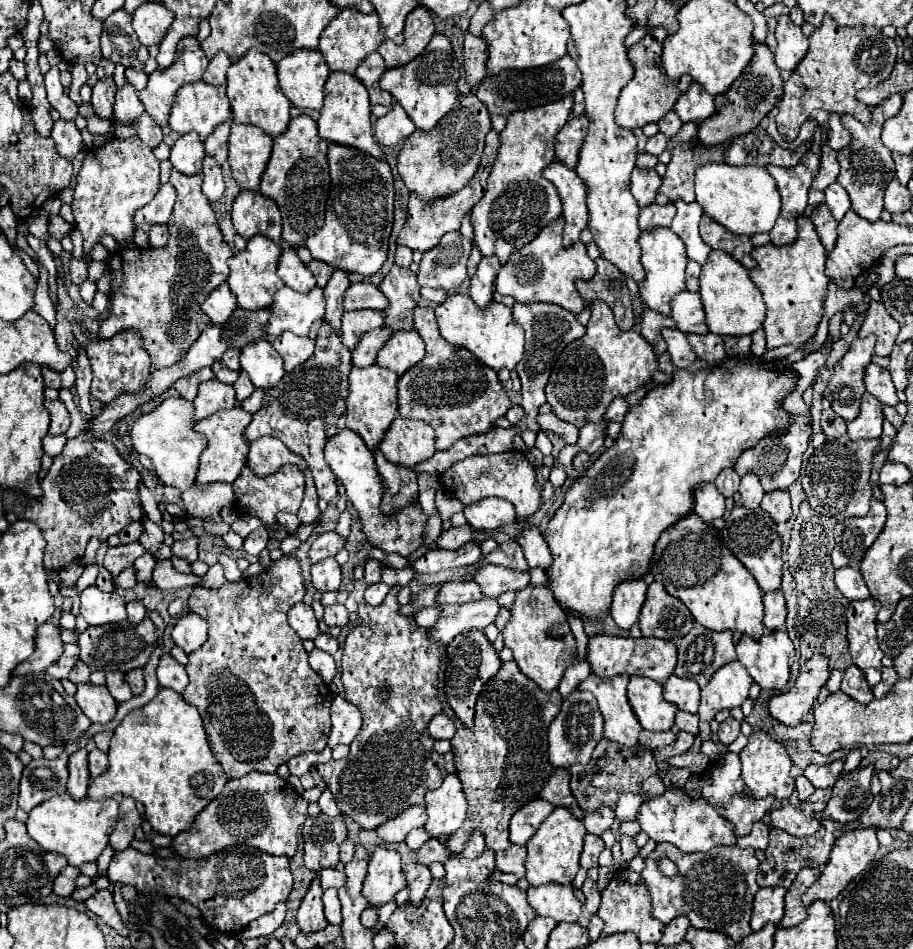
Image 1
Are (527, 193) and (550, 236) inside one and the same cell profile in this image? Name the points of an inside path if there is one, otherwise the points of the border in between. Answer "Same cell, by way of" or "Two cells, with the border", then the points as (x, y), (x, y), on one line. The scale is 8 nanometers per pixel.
Two cells, with the border (514, 252), (523, 247), (523, 245), (529, 244), (529, 241), (532, 241), (541, 232), (541, 229), (544, 229), (551, 221), (562, 216)

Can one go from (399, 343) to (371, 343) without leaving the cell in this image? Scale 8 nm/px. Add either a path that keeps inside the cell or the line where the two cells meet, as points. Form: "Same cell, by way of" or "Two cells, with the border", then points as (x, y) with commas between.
Two cells, with the border (376, 362), (377, 353), (379, 352), (379, 349), (381, 349), (381, 347), (386, 342), (388, 342), (390, 336), (392, 336), (392, 330)

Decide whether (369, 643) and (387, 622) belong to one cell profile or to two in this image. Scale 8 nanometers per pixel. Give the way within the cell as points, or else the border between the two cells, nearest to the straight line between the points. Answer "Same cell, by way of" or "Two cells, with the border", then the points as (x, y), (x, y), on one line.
Same cell, by way of (380, 634)

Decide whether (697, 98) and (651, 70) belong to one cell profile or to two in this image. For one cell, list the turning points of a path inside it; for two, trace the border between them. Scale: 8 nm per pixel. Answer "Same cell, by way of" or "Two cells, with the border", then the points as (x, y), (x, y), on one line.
Two cells, with the border (673, 110), (677, 99), (689, 89), (693, 82)

